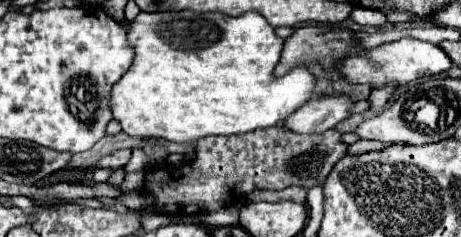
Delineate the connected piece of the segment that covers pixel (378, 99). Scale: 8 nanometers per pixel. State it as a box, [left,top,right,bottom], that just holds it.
[370,85,394,113]

